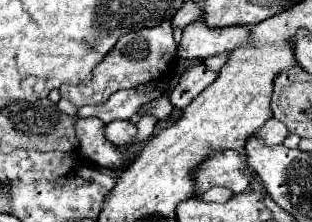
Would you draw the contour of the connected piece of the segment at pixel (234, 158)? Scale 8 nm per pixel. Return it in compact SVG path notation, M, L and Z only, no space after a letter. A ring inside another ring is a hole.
M227 149L209 159L205 159L195 173L195 189L203 193L213 185L229 187L233 193L241 193L249 187L255 173L241 157L241 153Z

